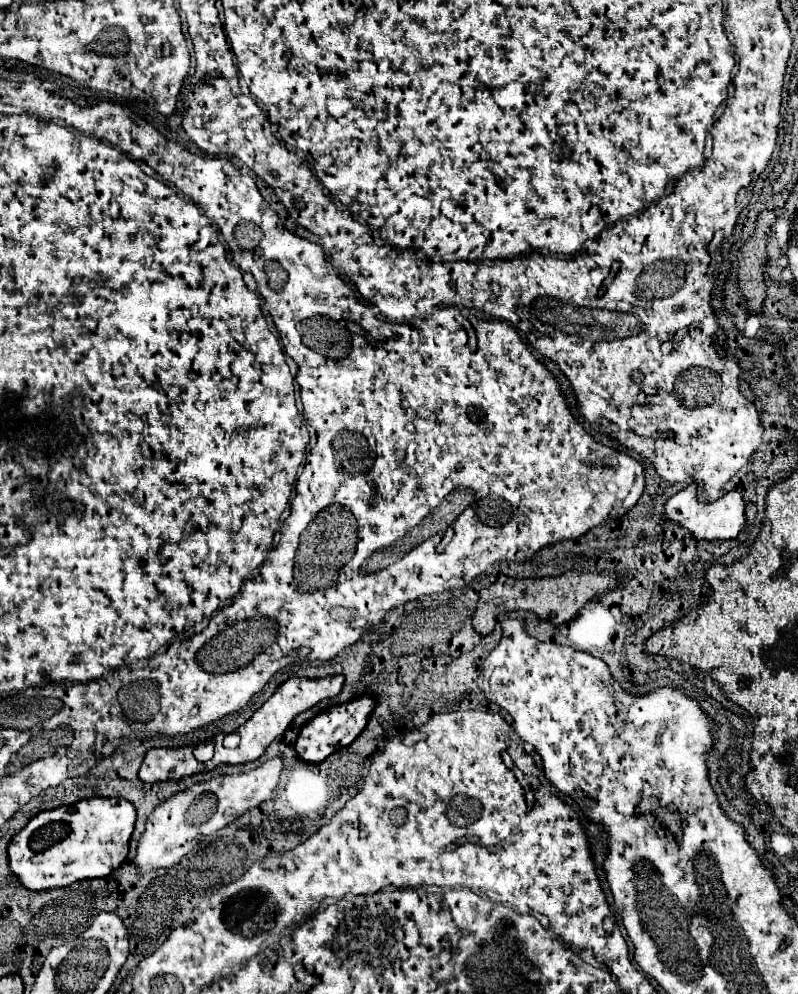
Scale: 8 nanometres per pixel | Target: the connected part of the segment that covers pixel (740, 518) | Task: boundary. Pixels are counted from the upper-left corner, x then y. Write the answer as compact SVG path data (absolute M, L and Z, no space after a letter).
M696 484L686 486L684 490L676 492L666 504L664 504L664 516L670 522L680 524L682 528L686 528L694 540L730 540L736 538L738 532L742 530L746 516L744 516L744 500L740 492L728 492L722 498L718 498L716 502L700 502L696 496Z

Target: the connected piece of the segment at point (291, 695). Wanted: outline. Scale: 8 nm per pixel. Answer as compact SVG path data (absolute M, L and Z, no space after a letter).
M326 676L326 678L316 678L316 680L306 680L306 678L290 678L286 680L284 684L278 686L278 690L274 692L274 696L270 700L266 700L254 714L252 718L238 728L238 734L240 734L240 744L236 748L224 748L222 740L224 736L218 734L214 738L214 758L212 758L212 764L208 762L210 768L218 768L222 764L228 764L228 766L242 766L242 764L248 764L248 762L254 762L258 760L264 750L276 740L276 736L284 734L286 728L292 724L292 720L300 714L300 712L306 712L310 708L314 708L318 702L326 700L326 698L332 698L336 696L340 690L342 690L342 676Z

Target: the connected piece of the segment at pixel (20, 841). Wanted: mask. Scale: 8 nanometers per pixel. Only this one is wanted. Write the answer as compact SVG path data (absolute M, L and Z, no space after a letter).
M82 800L74 806L62 806L56 810L46 810L36 814L8 844L8 864L10 872L18 878L18 882L32 892L44 892L54 888L66 888L74 882L108 878L114 870L122 866L128 854L128 842L134 830L136 810L128 800Z

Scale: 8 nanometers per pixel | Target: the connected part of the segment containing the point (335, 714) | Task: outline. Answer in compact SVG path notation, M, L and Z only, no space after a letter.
M360 696L360 700L352 700L348 704L338 704L328 708L326 712L318 714L316 718L312 718L308 724L302 726L298 740L294 744L296 756L308 764L320 764L332 752L352 744L358 738L358 734L364 730L370 712L372 712L372 696Z

